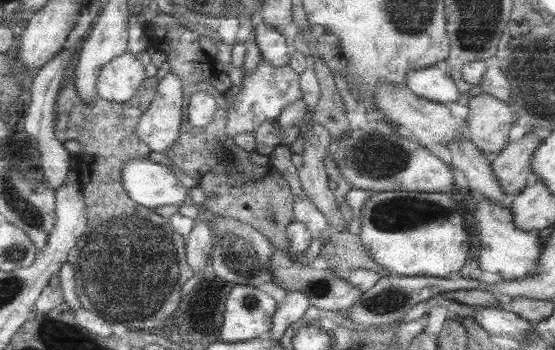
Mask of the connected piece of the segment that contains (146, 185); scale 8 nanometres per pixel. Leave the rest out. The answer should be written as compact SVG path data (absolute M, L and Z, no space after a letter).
M131 159L124 166L123 176L128 195L144 207L181 206L188 199L188 184L184 184L171 168L152 159Z

